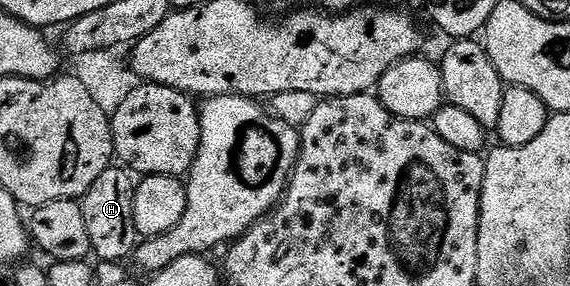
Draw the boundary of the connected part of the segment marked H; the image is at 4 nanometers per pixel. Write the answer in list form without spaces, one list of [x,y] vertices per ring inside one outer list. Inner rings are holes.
[[[113,165],[105,169],[102,177],[98,177],[94,185],[90,185],[90,189],[83,197],[86,233],[90,233],[92,255],[99,262],[124,263],[127,255],[129,258],[138,246],[138,236],[134,225],[136,184],[137,180],[131,170],[120,165]]]

